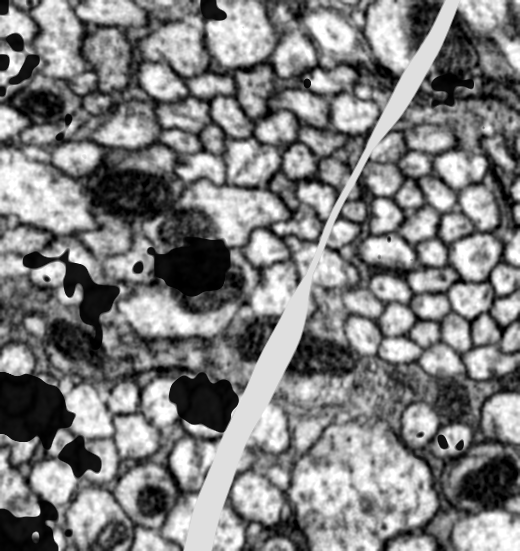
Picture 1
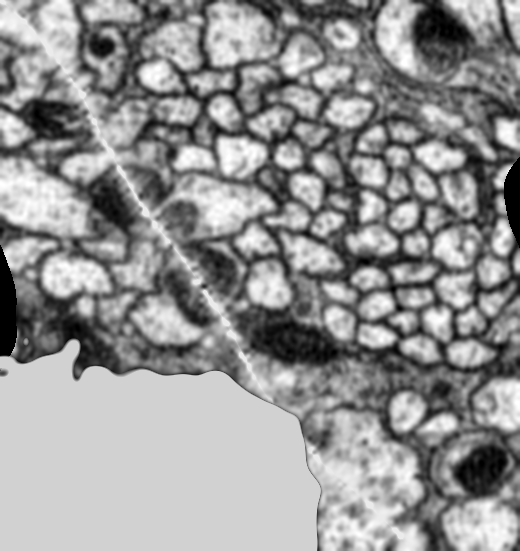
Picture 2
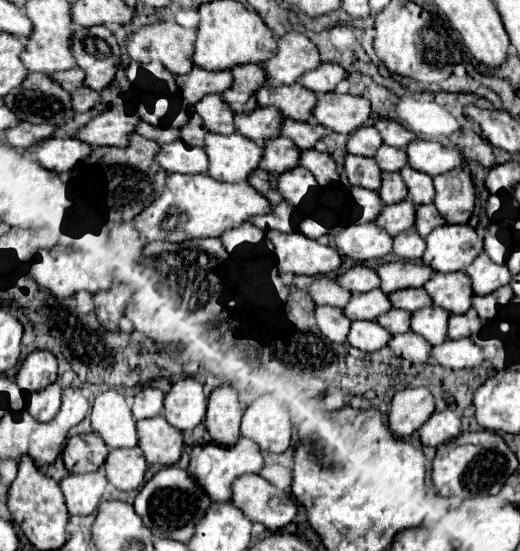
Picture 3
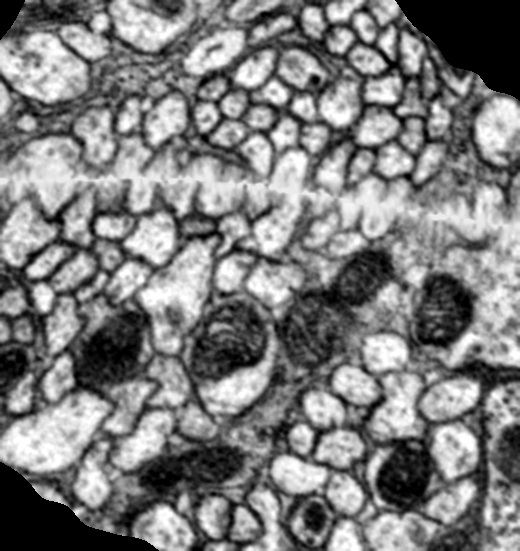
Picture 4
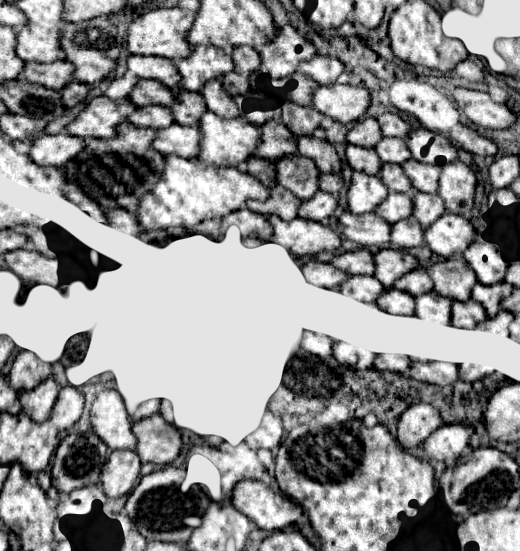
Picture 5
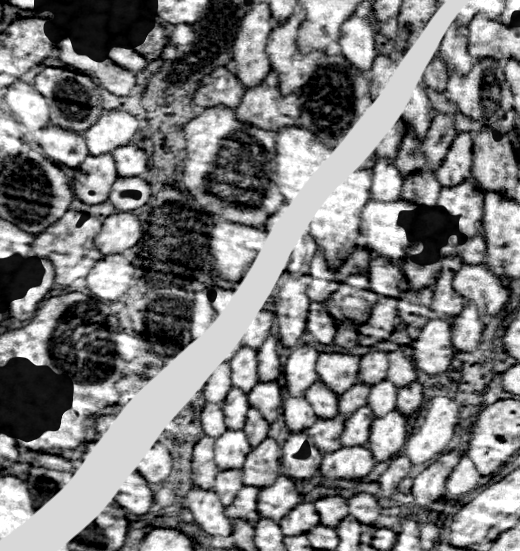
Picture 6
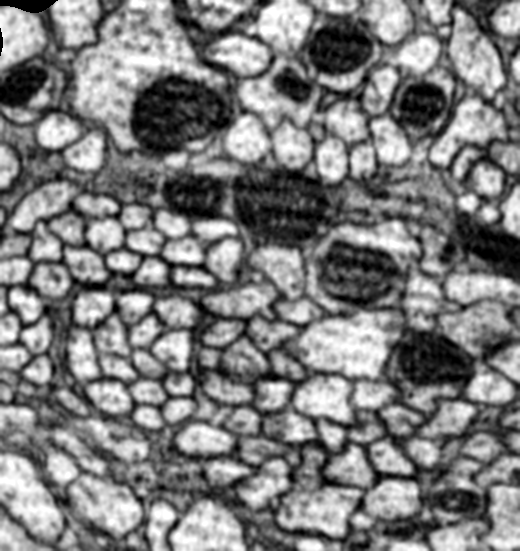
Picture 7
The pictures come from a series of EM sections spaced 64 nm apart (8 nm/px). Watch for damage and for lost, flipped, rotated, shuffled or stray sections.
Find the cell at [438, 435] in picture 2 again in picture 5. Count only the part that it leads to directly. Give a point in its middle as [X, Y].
[448, 443]

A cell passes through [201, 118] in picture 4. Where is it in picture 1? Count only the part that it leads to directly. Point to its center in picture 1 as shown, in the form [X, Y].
[390, 147]

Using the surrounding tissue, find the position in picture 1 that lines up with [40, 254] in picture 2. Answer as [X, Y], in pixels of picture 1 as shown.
[25, 243]

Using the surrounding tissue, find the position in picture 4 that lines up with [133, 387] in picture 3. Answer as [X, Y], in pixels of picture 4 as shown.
[280, 446]

